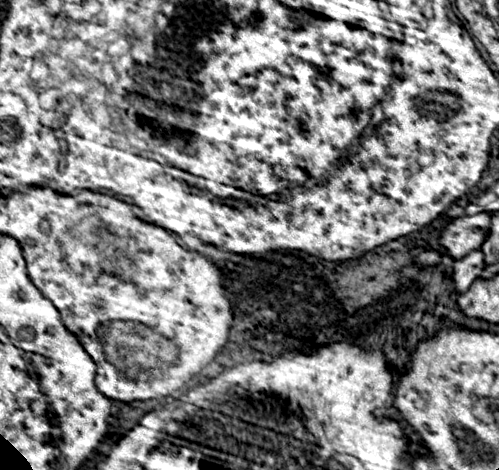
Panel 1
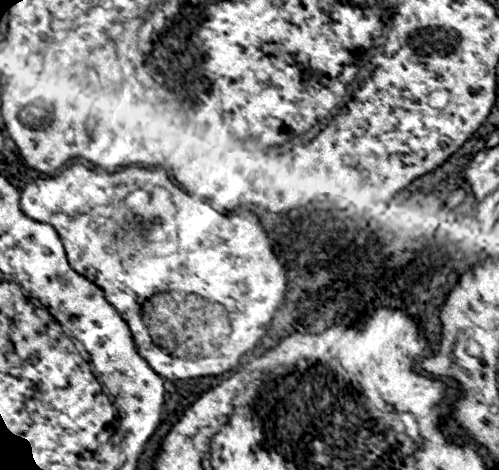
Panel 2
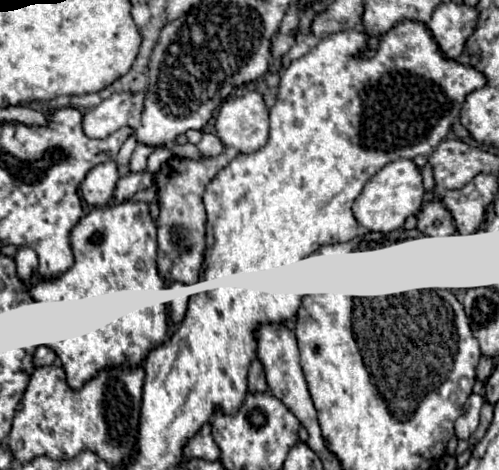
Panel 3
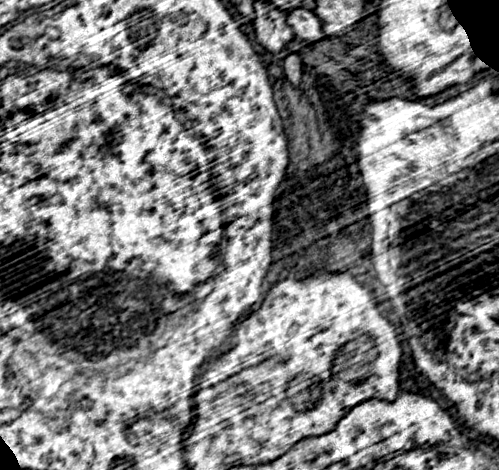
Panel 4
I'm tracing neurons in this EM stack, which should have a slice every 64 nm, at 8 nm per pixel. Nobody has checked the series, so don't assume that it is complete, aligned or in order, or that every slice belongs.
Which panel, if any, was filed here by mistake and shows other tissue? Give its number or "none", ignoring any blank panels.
3

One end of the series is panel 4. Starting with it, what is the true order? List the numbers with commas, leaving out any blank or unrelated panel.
4, 1, 2

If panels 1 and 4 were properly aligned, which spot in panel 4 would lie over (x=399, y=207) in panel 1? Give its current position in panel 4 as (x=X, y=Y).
(x=236, y=84)

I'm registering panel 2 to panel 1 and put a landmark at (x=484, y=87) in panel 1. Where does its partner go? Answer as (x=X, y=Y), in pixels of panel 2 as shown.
(x=489, y=24)

